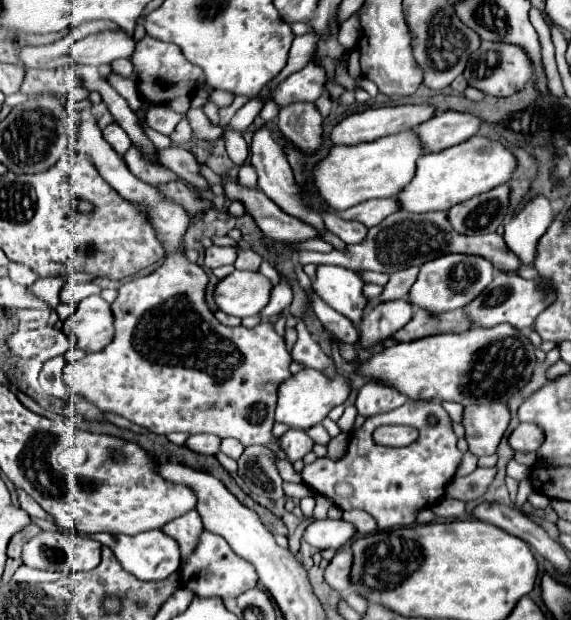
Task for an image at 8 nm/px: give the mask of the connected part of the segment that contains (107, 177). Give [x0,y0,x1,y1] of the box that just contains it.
[65,126,291,446]

